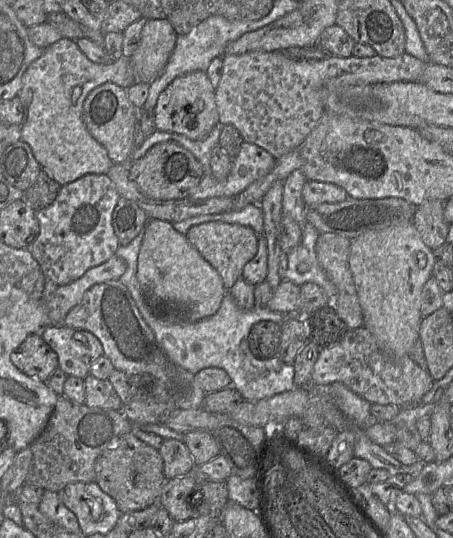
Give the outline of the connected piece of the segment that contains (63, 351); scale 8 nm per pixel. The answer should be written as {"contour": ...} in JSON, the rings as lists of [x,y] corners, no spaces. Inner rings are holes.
{"contour":[[[64,324],[48,325],[41,330],[40,335],[57,354],[58,368],[66,376],[85,379],[90,375],[92,363],[103,356],[101,342],[86,330]]]}

